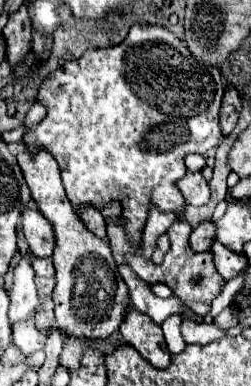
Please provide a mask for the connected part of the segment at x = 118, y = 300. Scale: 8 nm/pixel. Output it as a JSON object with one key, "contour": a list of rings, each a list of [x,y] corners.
{"contour":[[[25,149],[17,155],[17,163],[31,189],[33,201],[37,203],[39,211],[53,223],[53,265],[57,279],[53,301],[57,329],[65,337],[77,339],[105,339],[113,335],[113,331],[123,321],[123,313],[129,305],[129,293],[127,285],[115,271],[117,265],[111,257],[109,245],[87,231],[87,227],[75,215],[75,209],[71,209],[71,203],[67,203],[67,195],[59,179],[59,167],[55,159],[47,155],[47,151],[39,151],[39,155],[27,155]]]}

